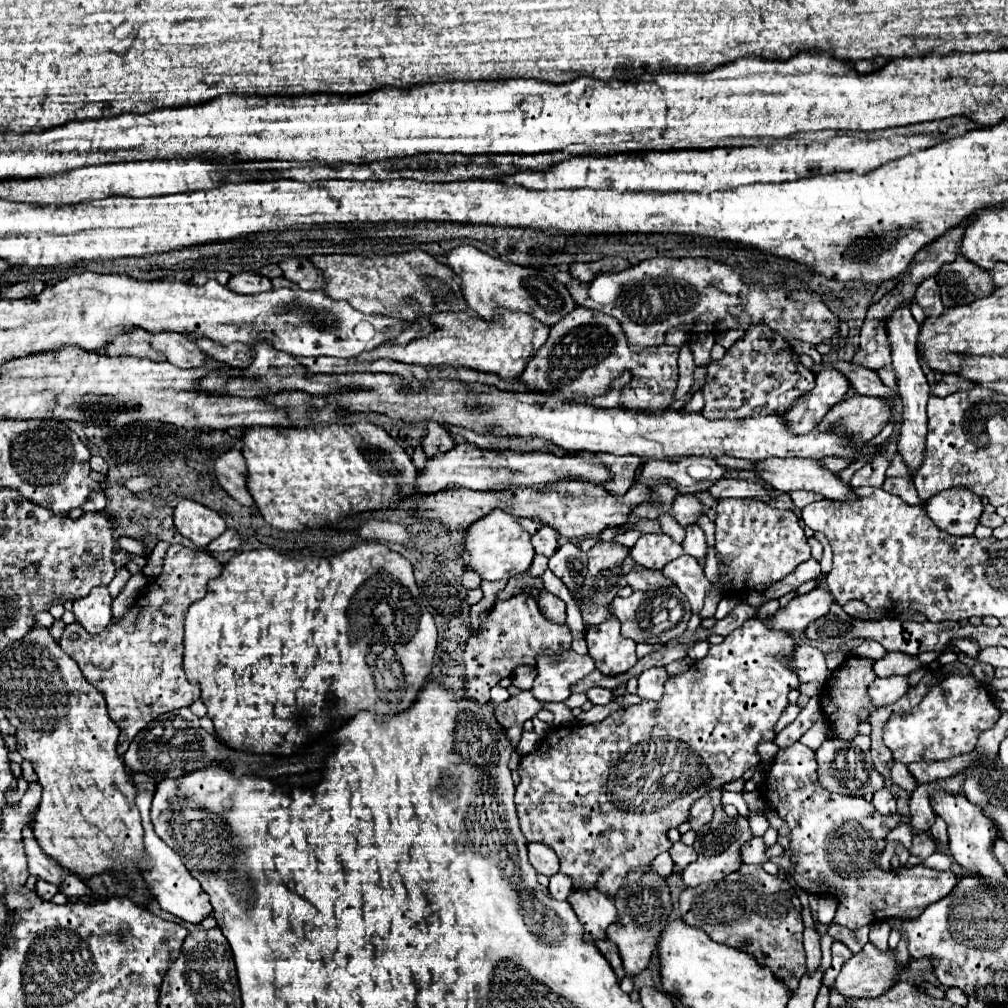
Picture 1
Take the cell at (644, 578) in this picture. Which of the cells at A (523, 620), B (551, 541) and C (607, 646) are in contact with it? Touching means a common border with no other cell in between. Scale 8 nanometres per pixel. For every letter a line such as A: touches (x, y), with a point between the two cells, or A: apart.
A: apart
B: apart
C: apart

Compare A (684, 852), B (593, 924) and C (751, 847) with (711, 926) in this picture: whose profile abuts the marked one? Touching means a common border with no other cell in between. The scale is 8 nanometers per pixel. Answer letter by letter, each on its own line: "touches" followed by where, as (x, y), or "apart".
A: apart
B: apart
C: touches (752, 863)

